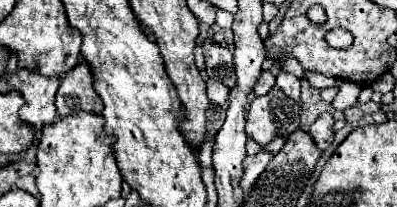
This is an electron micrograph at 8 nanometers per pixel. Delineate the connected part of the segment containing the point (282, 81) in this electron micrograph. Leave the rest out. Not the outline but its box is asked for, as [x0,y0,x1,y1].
[276,71,300,101]

